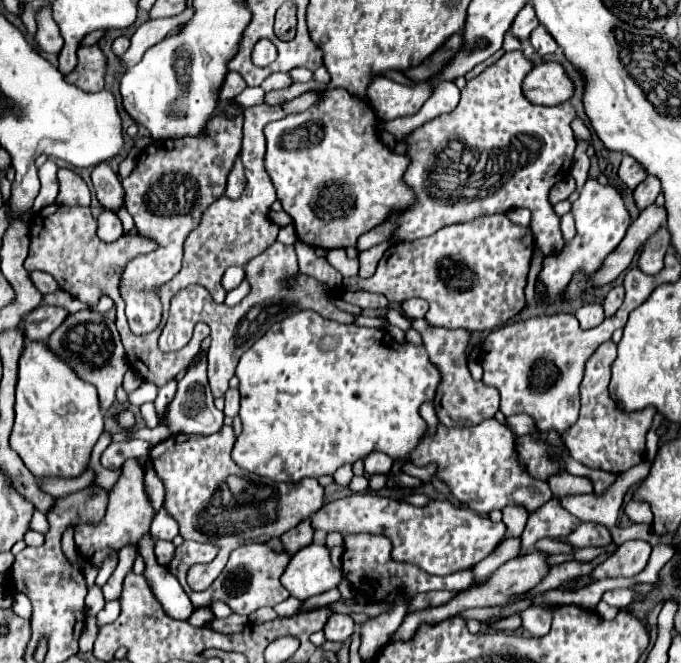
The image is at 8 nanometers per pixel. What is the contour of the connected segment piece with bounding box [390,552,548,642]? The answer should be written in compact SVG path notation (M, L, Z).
M532 552L526 554L522 558L514 558L510 562L506 562L506 566L498 568L494 574L490 574L490 578L486 578L486 582L480 582L460 594L456 594L450 602L446 602L444 606L438 608L426 608L426 610L416 610L416 612L408 612L400 630L392 634L390 642L406 642L414 636L414 630L418 630L418 626L430 622L430 624L438 624L444 622L450 616L458 616L460 612L468 610L468 608L484 608L484 606L504 606L508 604L508 600L516 594L524 594L528 590L532 590L544 576L548 574L548 566L546 566L546 554L544 552Z

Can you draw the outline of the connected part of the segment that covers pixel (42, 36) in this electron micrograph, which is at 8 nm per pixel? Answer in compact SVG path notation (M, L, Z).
M44 6L38 14L36 14L36 42L40 44L40 48L48 54L58 54L64 40L60 36L60 28L52 18L52 8Z

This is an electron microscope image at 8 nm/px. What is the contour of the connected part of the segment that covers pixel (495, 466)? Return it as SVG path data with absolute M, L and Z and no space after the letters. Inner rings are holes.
M490 418L478 426L448 428L438 424L436 434L424 434L422 442L416 446L414 454L410 454L408 460L416 466L434 462L438 466L436 476L450 486L454 498L478 514L490 514L492 510L502 510L510 504L522 506L528 514L532 514L550 498L558 496L552 494L548 482L536 480L528 474L524 464L518 462L514 448L514 434L496 418Z

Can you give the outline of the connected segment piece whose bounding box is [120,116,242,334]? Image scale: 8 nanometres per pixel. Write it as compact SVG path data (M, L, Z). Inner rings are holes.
M214 116L202 138L152 142L146 150L142 150L132 174L122 180L126 190L126 210L134 218L138 234L154 238L160 246L156 252L134 258L126 266L126 272L122 272L120 294L126 302L126 316L134 334L148 334L160 324L162 304L158 288L178 274L182 242L188 232L200 224L202 212L224 194L226 178L240 152L240 144L242 116L236 116L234 120Z

